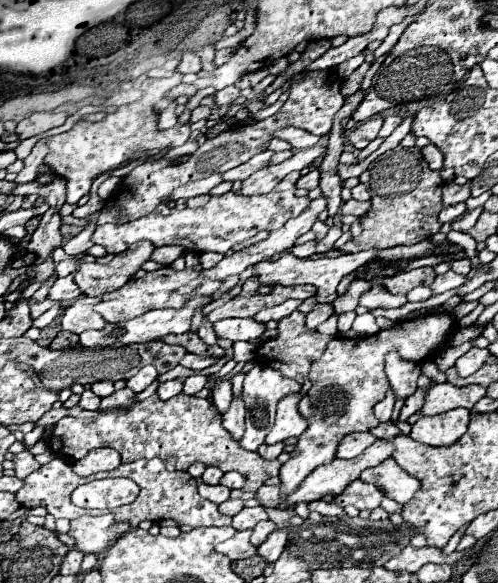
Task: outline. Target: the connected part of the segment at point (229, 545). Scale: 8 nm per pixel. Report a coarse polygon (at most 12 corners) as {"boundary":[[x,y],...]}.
{"boundary":[[252,529],[238,531],[216,551],[232,561],[256,555],[250,543]]}

